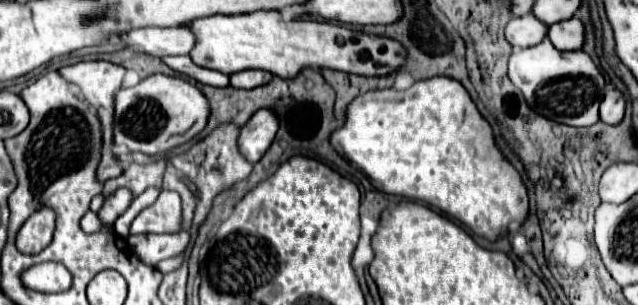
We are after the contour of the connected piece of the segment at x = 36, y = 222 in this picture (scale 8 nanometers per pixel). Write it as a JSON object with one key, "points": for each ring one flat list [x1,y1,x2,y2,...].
{"points":[[50,206,36,210,20,228,16,236,16,247,24,254,38,254,53,238,56,212]]}

